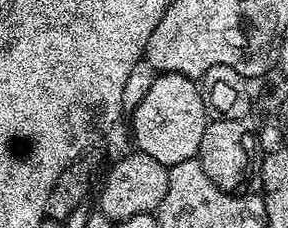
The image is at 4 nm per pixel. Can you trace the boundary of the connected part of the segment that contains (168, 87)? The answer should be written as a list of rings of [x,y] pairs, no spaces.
[[[156,74],[151,88],[130,112],[134,146],[145,155],[154,157],[165,167],[196,158],[209,118],[204,107],[200,86],[183,74]]]

